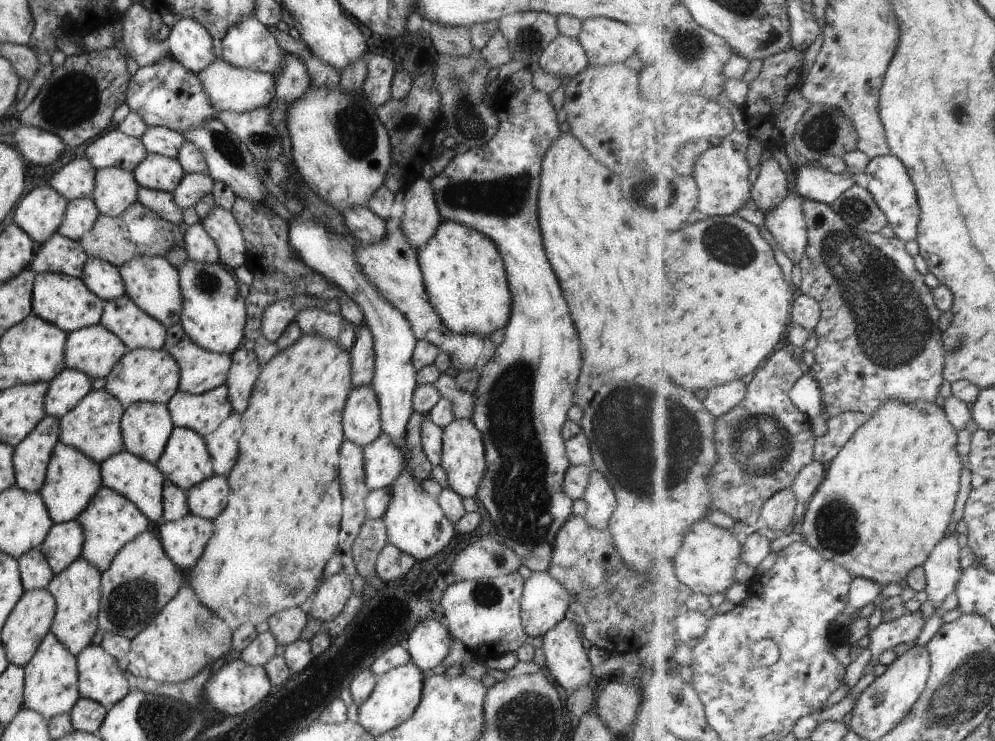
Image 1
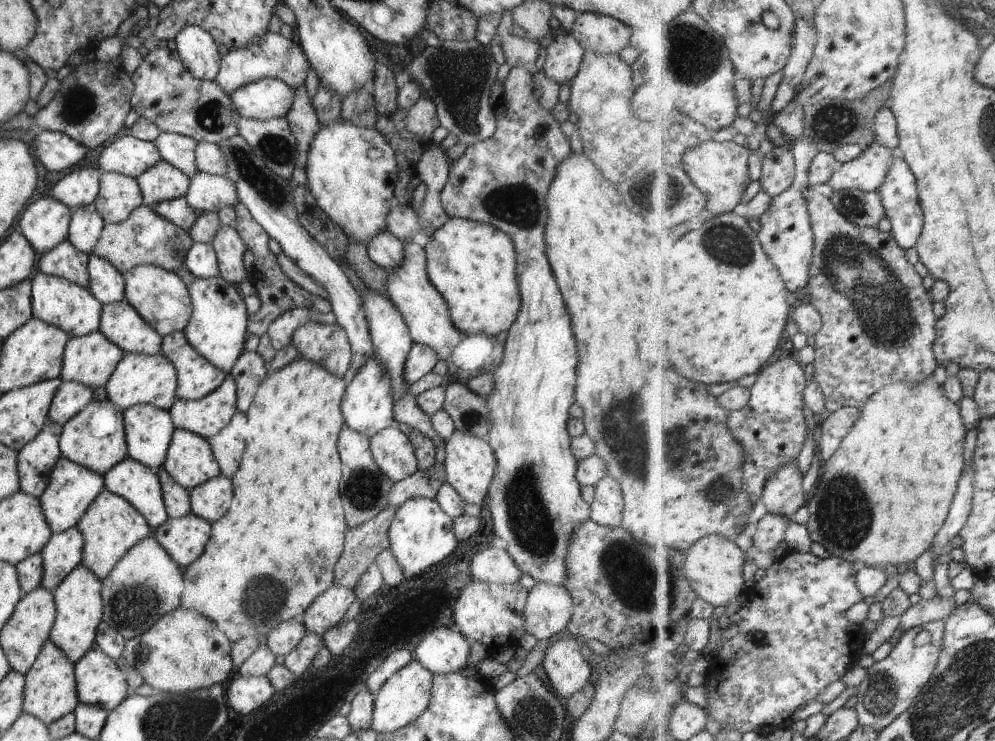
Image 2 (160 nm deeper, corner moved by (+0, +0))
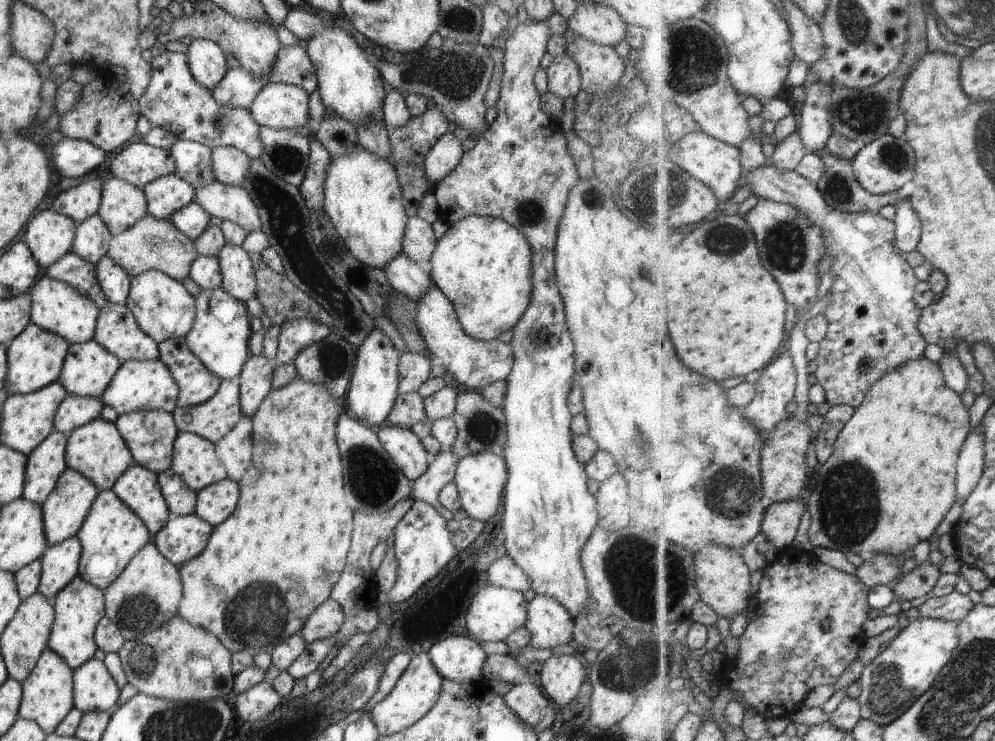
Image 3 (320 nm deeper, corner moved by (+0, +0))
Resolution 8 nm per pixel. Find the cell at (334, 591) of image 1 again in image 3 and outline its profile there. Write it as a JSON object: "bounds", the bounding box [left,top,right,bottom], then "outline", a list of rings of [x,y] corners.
{"bounds":[298,596,344,643],"outline":[[[329,596],[311,612],[298,634],[304,643],[314,642],[334,635],[344,620],[343,609]]]}

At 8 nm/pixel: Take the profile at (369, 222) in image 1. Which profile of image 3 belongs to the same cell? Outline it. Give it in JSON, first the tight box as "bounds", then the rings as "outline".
{"bounds":[381,252,434,301],"outline":[[[400,252],[381,269],[390,285],[401,294],[415,301],[427,288],[434,284],[431,278],[419,268],[415,260]]]}

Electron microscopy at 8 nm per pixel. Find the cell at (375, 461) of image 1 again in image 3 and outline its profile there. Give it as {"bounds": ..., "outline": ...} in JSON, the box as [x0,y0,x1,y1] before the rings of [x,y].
{"bounds":[376,423,428,481],"outline":[[[384,423],[376,435],[407,480],[413,481],[425,472],[428,466],[425,448],[410,429]]]}

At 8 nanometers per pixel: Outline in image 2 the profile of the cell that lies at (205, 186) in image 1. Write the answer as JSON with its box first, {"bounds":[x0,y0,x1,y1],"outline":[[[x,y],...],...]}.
{"bounds":[183,173,238,213],"outline":[[[206,173],[191,174],[188,177],[189,186],[183,194],[183,200],[189,204],[189,208],[200,213],[215,212],[223,206],[233,207],[238,202],[233,190],[233,184],[229,184],[223,176],[209,175]]]}

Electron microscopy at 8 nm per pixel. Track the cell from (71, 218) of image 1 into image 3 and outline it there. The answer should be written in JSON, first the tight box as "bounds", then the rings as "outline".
{"bounds":[70,213,111,265],"outline":[[[98,213],[76,224],[70,250],[86,263],[94,265],[108,251],[111,234]]]}

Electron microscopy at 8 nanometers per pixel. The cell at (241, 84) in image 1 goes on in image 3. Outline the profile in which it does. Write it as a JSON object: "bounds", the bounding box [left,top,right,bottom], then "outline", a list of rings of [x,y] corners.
{"bounds":[247,83,310,129],"outline":[[[266,83],[254,95],[247,112],[259,126],[296,129],[310,120],[307,96],[295,85]]]}

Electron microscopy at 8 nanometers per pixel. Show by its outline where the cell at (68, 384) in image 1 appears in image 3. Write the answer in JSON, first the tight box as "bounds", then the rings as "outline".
{"bounds":[54,395,102,437],"outline":[[[65,395],[55,409],[54,430],[67,437],[75,427],[99,417],[102,405],[99,398]]]}

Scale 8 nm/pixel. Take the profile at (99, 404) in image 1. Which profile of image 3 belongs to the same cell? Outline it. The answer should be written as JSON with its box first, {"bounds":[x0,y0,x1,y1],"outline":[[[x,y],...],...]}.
{"bounds":[64,416,133,492],"outline":[[[100,416],[71,430],[66,437],[64,459],[67,467],[90,480],[98,492],[109,490],[123,471],[133,464],[132,456],[117,427]]]}

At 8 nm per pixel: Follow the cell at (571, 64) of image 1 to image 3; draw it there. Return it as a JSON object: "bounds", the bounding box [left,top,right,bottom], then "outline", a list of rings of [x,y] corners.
{"bounds":[547,53,580,98],"outline":[[[566,53],[553,56],[547,73],[547,90],[558,98],[574,98],[579,91],[580,76],[575,62]]]}

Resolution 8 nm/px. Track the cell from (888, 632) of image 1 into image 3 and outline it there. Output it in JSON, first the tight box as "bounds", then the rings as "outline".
{"bounds":[917,591,975,623],"outline":[[[953,591],[946,596],[929,596],[923,604],[917,607],[919,619],[947,620],[956,623],[975,608],[973,600],[959,592]]]}

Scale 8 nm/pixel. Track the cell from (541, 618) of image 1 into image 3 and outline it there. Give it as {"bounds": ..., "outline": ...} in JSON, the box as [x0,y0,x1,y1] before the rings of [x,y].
{"bounds":[524,594,574,650],"outline":[[[536,594],[526,602],[524,628],[529,632],[529,645],[541,650],[568,644],[572,640],[574,620],[571,614],[547,594]]]}

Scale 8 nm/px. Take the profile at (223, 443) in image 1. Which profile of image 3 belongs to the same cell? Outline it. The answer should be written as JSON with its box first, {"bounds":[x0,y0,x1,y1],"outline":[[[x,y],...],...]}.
{"bounds":[214,414,251,480],"outline":[[[241,414],[237,424],[214,442],[214,449],[229,480],[239,480],[251,458],[251,420]]]}

